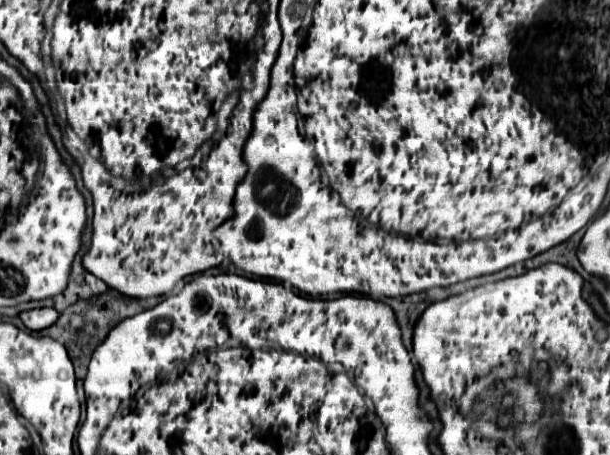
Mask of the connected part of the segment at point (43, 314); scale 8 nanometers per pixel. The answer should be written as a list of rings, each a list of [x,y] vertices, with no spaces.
[[[32,309],[32,311],[20,313],[20,319],[30,331],[42,331],[42,329],[52,327],[58,321],[58,311],[54,311],[54,309]]]

